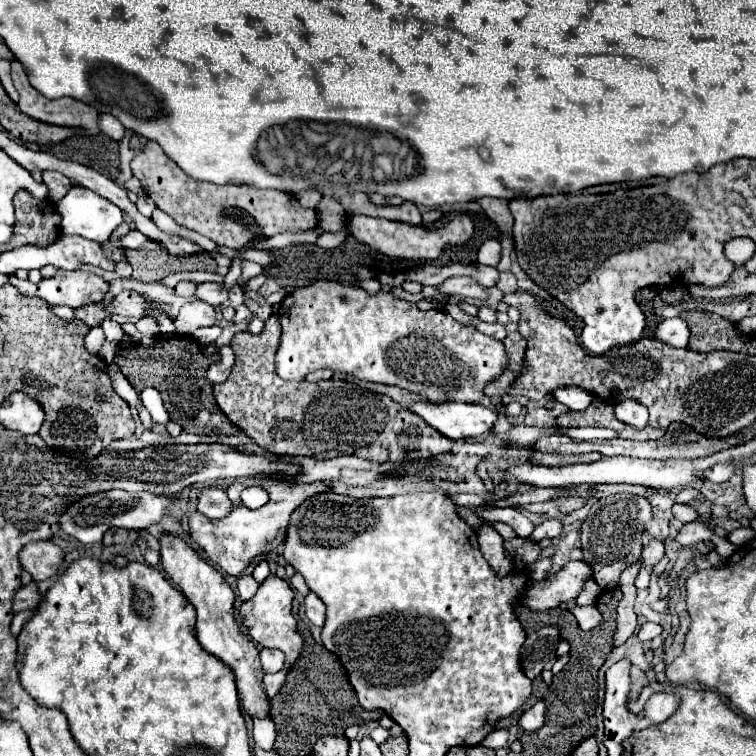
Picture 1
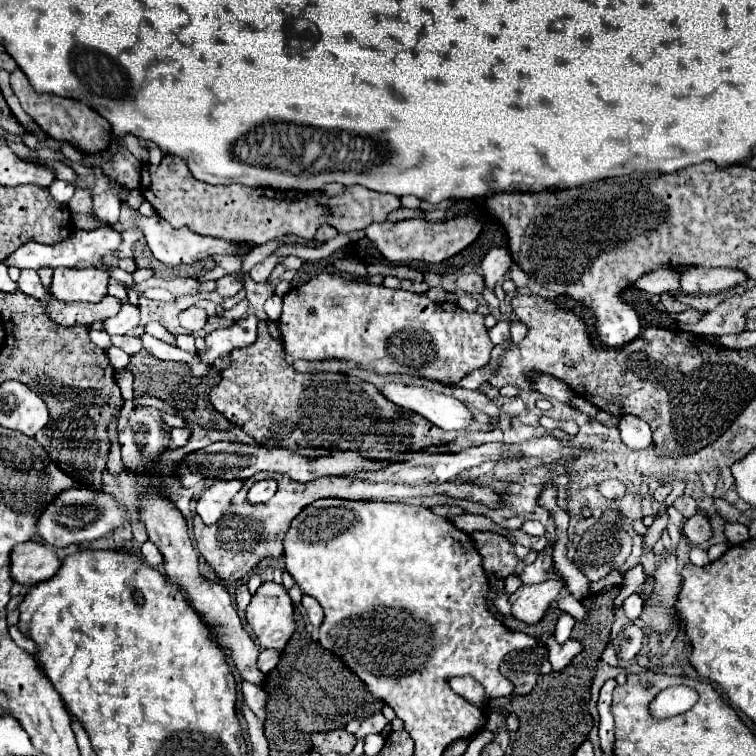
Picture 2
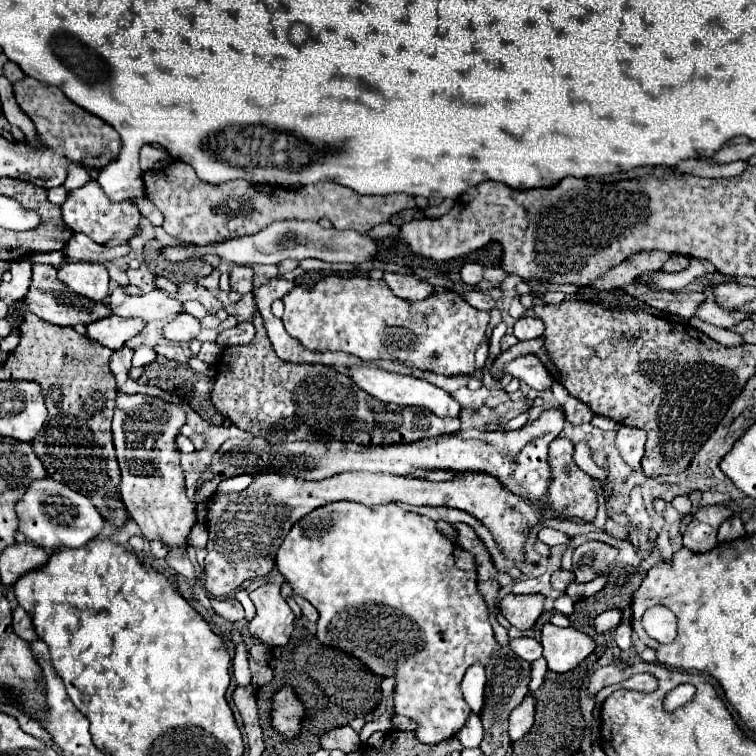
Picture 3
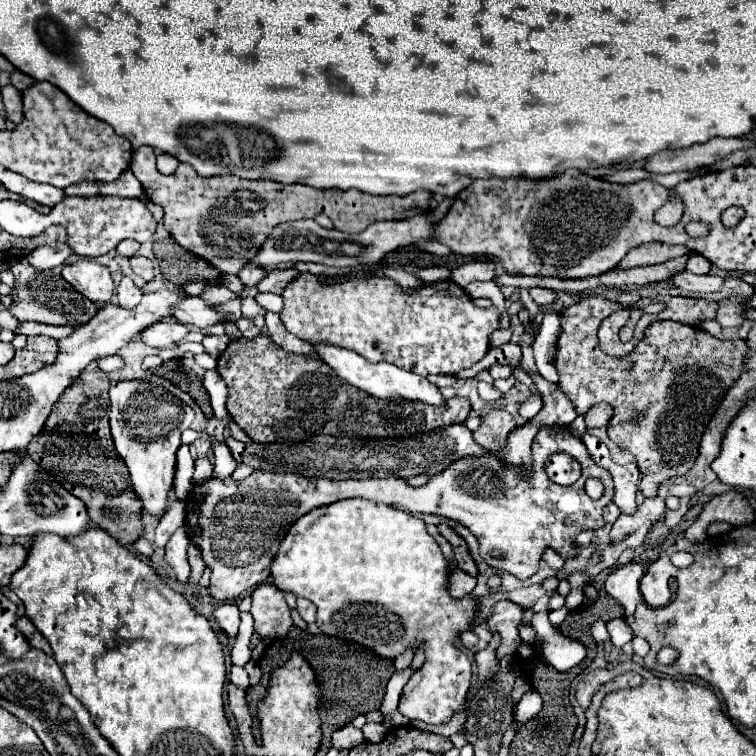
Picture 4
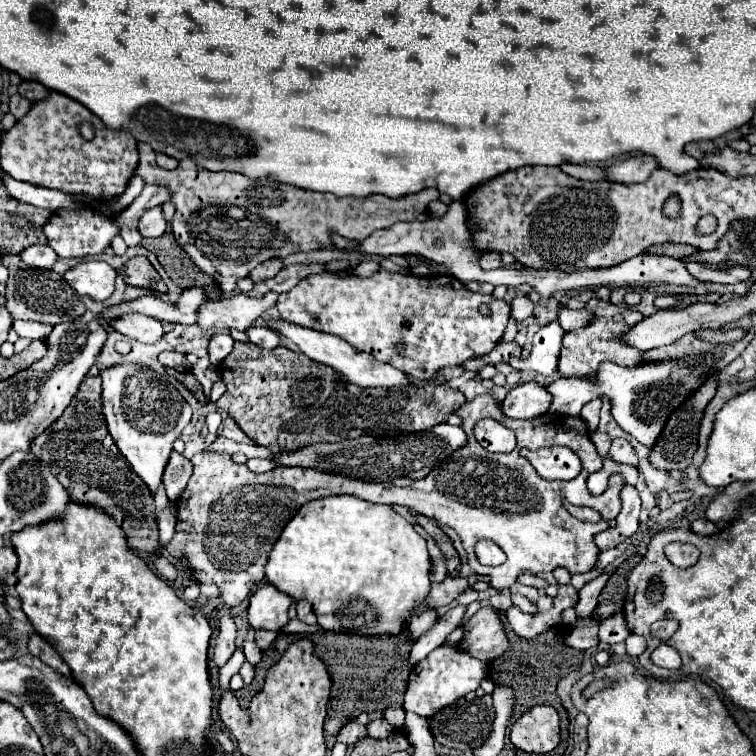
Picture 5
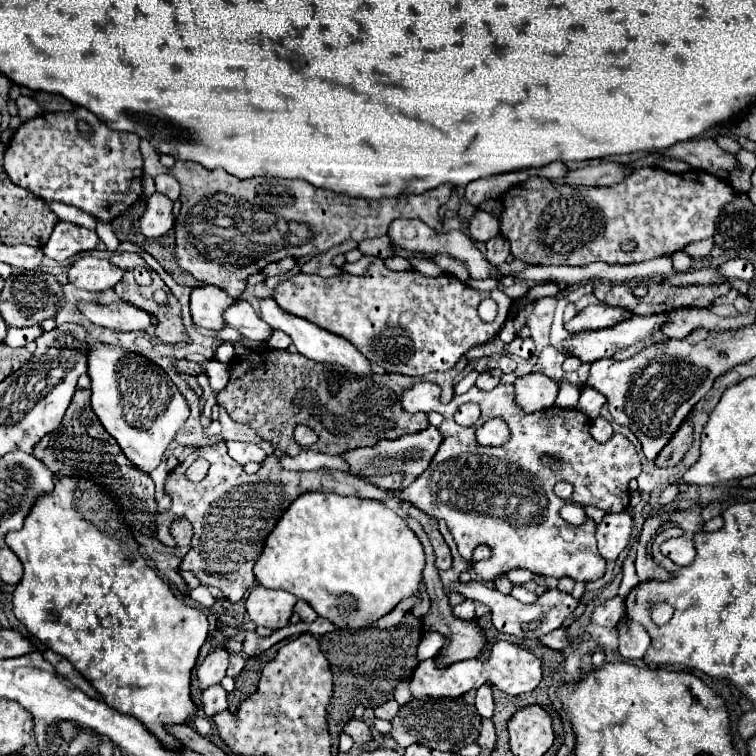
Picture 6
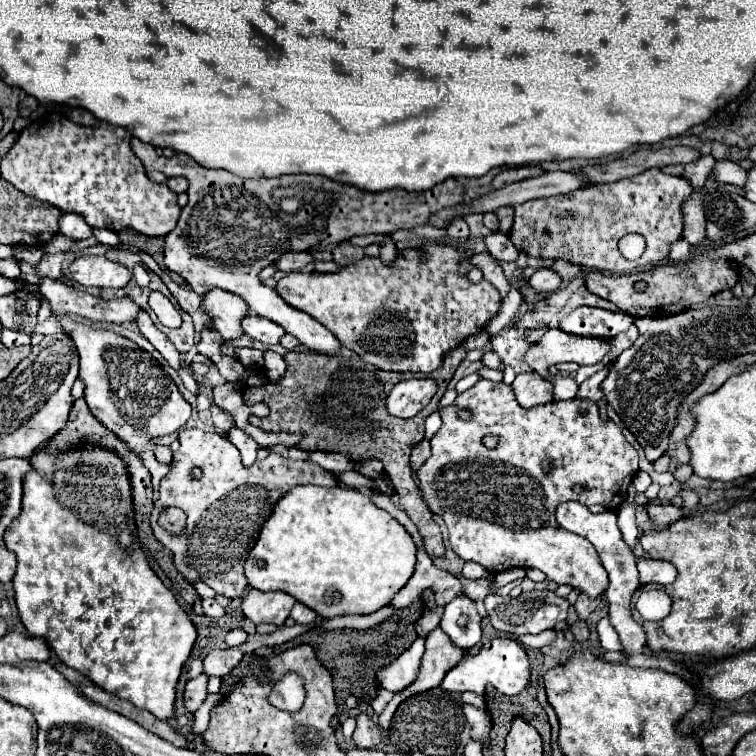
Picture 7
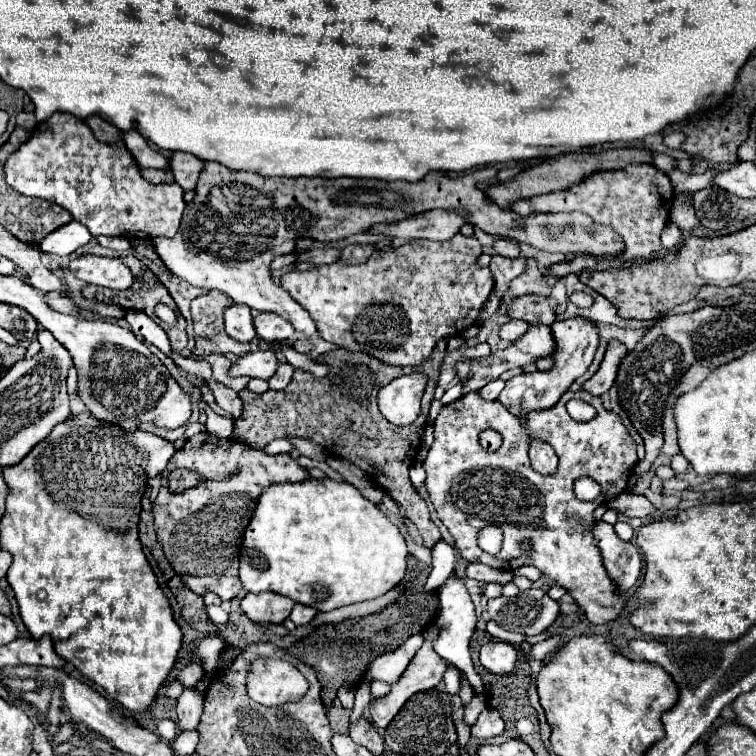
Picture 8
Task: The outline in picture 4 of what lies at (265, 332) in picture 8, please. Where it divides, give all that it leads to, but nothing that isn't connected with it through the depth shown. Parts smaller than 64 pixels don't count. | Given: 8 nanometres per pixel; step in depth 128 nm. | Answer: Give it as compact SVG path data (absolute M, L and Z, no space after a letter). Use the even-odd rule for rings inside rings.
M258 294L256 302L264 310L272 310L276 314L280 314L280 310L282 310L282 296L278 296L278 294ZM190 296L180 300L174 308L170 308L170 312L174 320L182 324L194 324L198 328L222 322L222 318L210 306L206 306L200 298L190 298Z

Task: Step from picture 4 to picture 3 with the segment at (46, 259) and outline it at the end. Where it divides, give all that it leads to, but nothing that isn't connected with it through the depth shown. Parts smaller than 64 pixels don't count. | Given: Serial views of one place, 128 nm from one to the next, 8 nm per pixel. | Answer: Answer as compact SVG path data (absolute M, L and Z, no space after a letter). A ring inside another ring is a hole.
M72 234L72 238L64 246L64 252L68 252L68 258L82 260L82 262L100 262L100 260L106 262L108 256L104 254L104 250L108 248L102 244L96 244L84 234Z

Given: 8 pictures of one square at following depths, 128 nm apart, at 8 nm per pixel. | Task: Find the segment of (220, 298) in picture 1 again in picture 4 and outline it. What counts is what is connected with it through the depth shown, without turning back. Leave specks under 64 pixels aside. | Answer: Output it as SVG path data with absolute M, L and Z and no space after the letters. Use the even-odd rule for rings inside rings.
M246 264L240 272L238 272L238 278L242 280L242 284L244 286L248 286L248 288L252 288L252 286L256 286L262 278L264 278L264 272L262 272L262 268L260 266L256 266L256 264Z

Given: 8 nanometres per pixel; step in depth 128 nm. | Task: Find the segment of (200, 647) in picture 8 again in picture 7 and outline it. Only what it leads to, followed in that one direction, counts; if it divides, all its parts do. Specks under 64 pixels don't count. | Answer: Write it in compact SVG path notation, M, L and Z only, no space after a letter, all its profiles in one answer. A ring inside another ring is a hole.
M232 630L232 632L226 636L226 644L228 644L228 646L242 646L242 644L248 642L248 638L250 638L248 632L244 632L244 630Z

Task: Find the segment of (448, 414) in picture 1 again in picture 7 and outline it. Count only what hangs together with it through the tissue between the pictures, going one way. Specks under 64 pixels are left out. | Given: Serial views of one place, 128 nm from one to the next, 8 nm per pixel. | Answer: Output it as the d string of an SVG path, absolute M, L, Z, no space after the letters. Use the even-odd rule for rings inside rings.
M132 138L132 150L144 166L156 168L166 176L184 176L190 184L188 204L182 208L176 228L166 234L164 264L180 274L196 294L202 296L212 288L238 294L258 316L280 324L308 350L328 356L340 352L340 340L306 312L288 306L272 288L262 286L258 272L286 252L302 252L318 244L340 244L352 236L392 234L400 228L426 226L432 214L460 204L464 196L464 188L454 178L426 192L364 192L308 174L244 180L228 174L228 170L208 170L186 154L164 158L152 144L136 138ZM284 200L296 200L298 210L286 212L282 208Z

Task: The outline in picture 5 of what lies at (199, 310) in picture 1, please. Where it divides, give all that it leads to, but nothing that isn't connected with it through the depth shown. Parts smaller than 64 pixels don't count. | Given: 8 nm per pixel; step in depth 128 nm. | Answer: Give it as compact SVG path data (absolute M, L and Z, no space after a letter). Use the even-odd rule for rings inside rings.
M140 314L120 316L120 320L116 320L116 330L142 344L156 344L164 338L162 322L150 316L140 316Z

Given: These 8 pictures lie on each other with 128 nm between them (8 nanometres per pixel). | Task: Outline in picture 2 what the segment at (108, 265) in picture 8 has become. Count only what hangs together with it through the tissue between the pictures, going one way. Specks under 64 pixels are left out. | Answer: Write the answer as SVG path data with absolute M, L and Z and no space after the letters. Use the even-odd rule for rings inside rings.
M56 268L50 292L60 302L100 302L106 296L108 274L100 268Z

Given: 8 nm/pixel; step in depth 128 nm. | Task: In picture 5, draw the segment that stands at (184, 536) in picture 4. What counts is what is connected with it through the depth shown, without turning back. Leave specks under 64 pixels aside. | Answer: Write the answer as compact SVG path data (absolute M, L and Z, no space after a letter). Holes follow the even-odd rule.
M168 504L168 508L160 514L158 526L160 526L160 546L168 546L168 540L174 538L176 530L176 516L172 514L172 504Z

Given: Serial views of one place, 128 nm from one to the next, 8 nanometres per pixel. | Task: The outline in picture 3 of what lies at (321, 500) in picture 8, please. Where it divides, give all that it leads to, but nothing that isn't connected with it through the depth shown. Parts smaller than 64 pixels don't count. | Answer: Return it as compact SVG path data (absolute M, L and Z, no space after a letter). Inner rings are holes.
M332 502L326 506L320 506L316 510L312 510L308 516L300 518L288 532L288 536L284 538L278 556L276 556L276 566L282 572L282 576L290 582L290 586L294 588L296 596L306 598L314 608L318 608L320 612L320 620L318 620L318 630L316 636L322 644L326 646L334 646L340 648L342 652L352 654L354 658L358 658L360 662L364 662L368 666L370 672L380 674L384 678L394 678L396 682L396 690L394 690L394 712L408 716L410 720L416 722L416 738L422 744L440 744L452 736L456 736L462 726L466 724L468 716L470 716L470 708L462 698L462 692L458 688L464 672L480 662L480 664L488 664L490 658L494 654L500 652L502 644L496 642L494 638L494 630L488 622L488 608L484 604L484 598L480 596L476 584L478 584L478 574L476 574L476 560L470 552L466 552L464 548L460 548L458 544L454 544L450 538L446 538L438 528L436 522L430 520L428 516L416 514L416 512L406 512L396 504L384 504L384 506L362 506L358 502Z

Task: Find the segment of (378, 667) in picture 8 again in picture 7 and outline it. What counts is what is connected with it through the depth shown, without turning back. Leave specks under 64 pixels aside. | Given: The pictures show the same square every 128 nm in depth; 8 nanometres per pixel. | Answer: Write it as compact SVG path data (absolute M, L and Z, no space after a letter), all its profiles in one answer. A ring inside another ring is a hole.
M422 636L416 638L416 642L408 648L406 654L400 654L384 672L380 672L380 686L398 694L410 686L412 680L416 680L422 656L424 656L426 640Z

